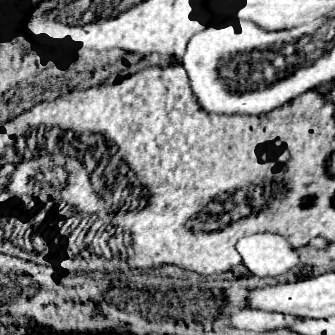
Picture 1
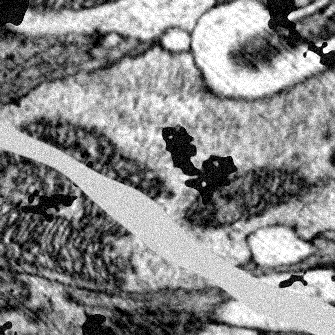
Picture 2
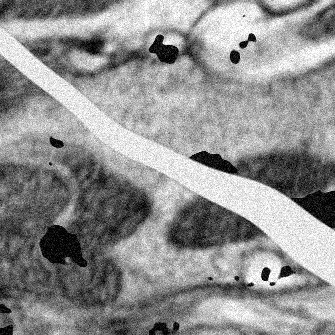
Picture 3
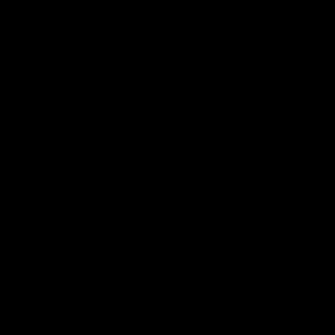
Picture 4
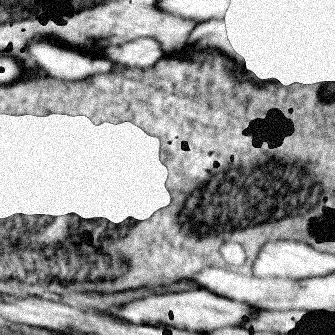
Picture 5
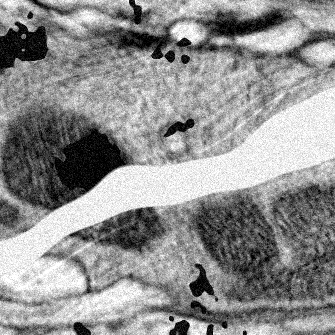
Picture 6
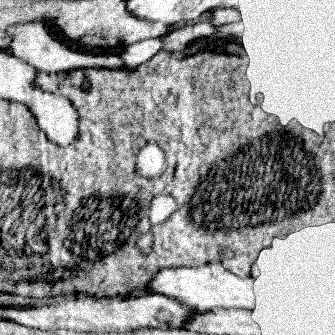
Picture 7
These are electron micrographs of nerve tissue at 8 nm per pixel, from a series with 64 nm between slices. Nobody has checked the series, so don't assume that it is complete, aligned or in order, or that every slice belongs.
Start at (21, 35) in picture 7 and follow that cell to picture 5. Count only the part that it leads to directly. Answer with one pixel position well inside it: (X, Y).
(65, 64)

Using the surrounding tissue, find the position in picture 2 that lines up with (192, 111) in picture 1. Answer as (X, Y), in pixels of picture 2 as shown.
(197, 102)

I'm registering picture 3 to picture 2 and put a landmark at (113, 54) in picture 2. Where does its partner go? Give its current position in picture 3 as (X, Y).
(109, 61)

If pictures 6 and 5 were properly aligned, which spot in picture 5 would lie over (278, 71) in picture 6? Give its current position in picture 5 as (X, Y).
(47, 93)

